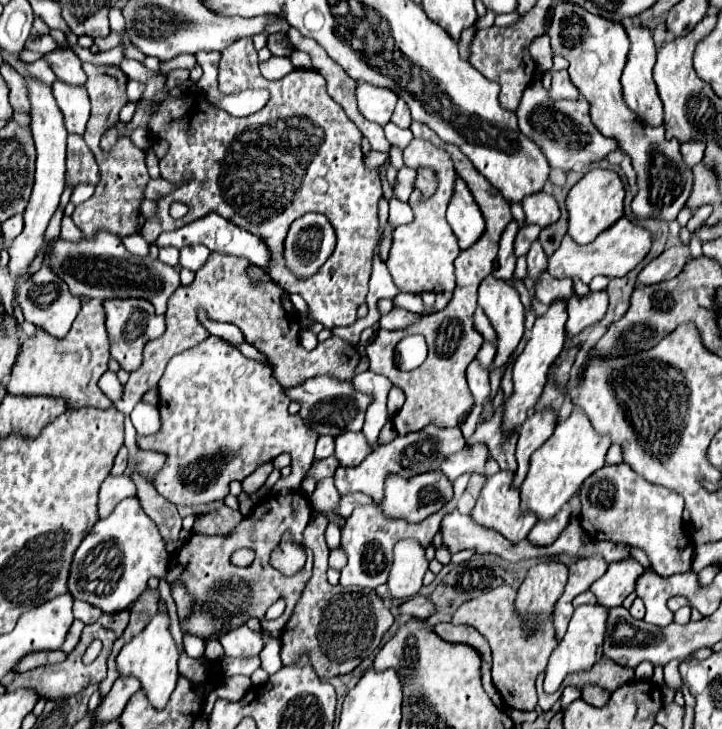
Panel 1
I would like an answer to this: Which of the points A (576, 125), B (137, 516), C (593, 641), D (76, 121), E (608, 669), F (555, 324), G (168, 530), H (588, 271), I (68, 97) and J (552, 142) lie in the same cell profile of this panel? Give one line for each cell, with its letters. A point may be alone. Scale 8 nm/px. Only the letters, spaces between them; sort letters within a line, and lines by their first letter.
A J
B
C
D I
E
F
G
H

